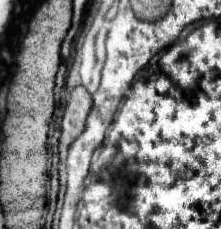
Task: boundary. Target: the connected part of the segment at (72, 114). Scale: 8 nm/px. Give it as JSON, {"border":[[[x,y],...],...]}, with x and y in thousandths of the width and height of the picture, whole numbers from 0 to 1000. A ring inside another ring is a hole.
{"border":[[[339,380],[321,397],[321,424],[294,467],[285,528],[276,528],[276,598],[267,598],[267,729],[276,729],[267,755],[276,764],[285,764],[303,651],[312,651],[321,616],[339,616],[339,598],[357,598],[357,581],[376,581],[412,459],[421,459],[421,432],[385,380]]]}

